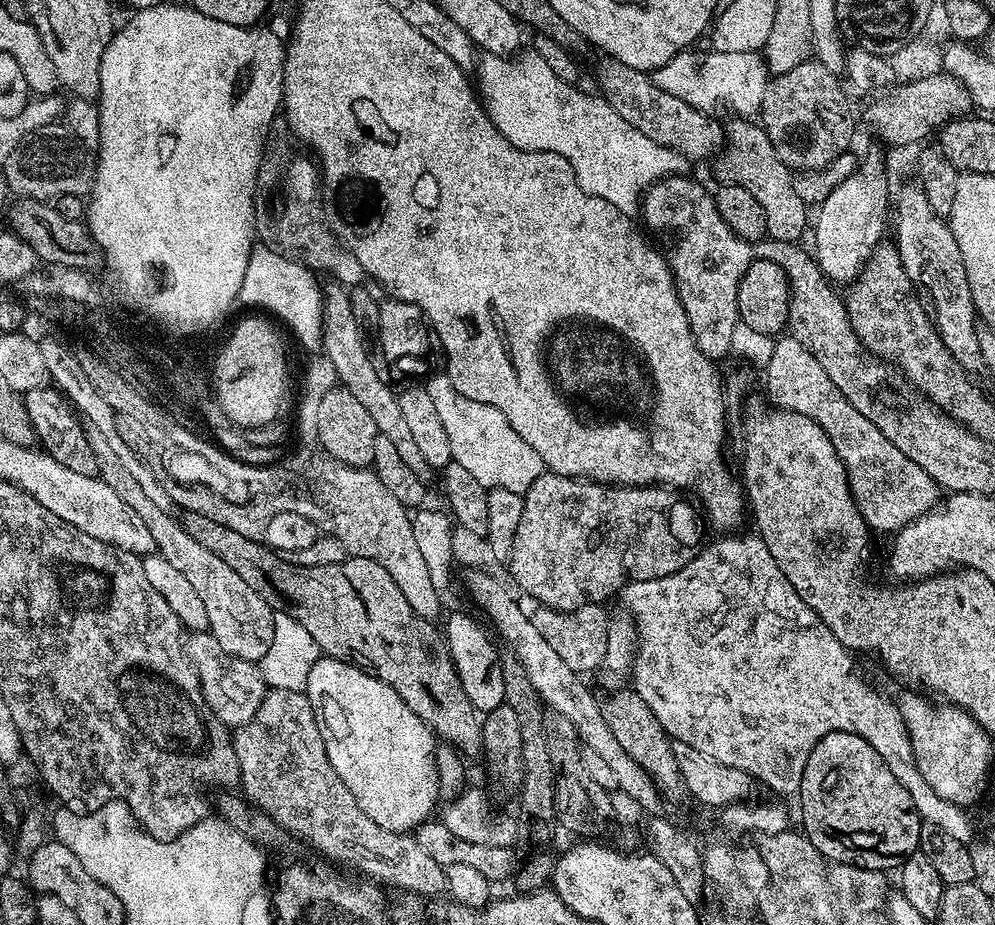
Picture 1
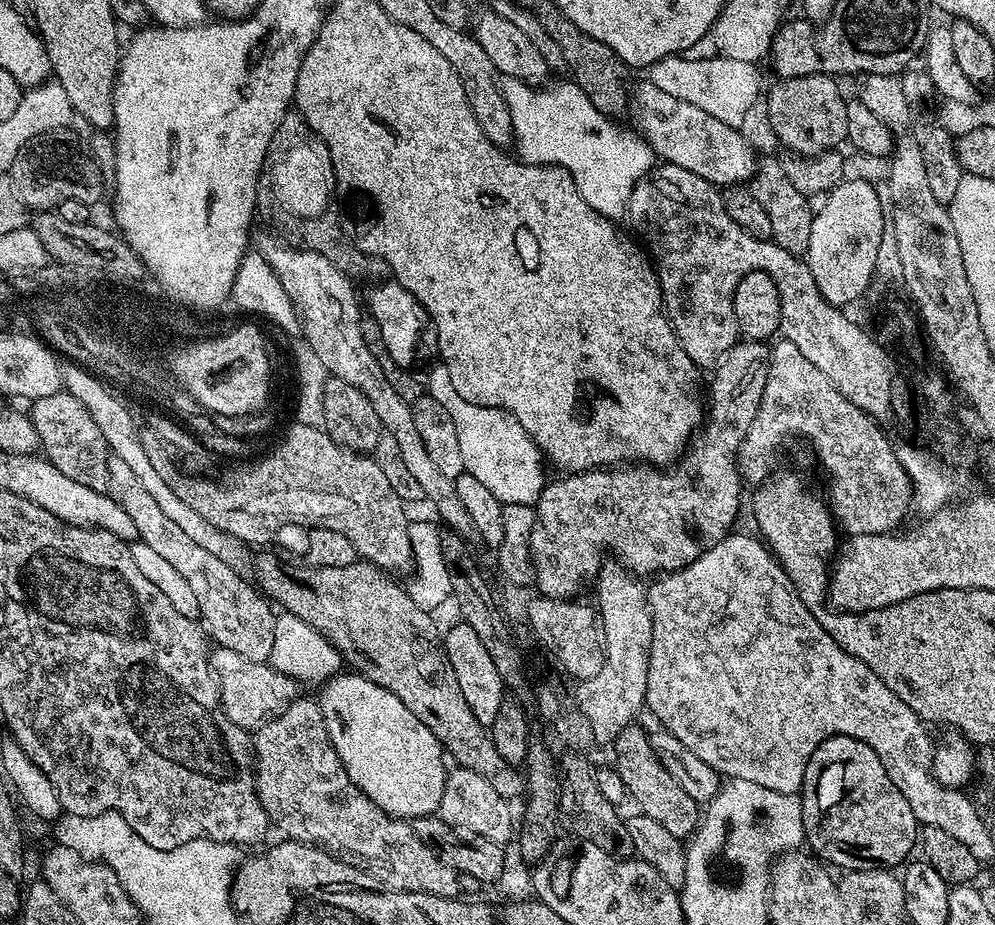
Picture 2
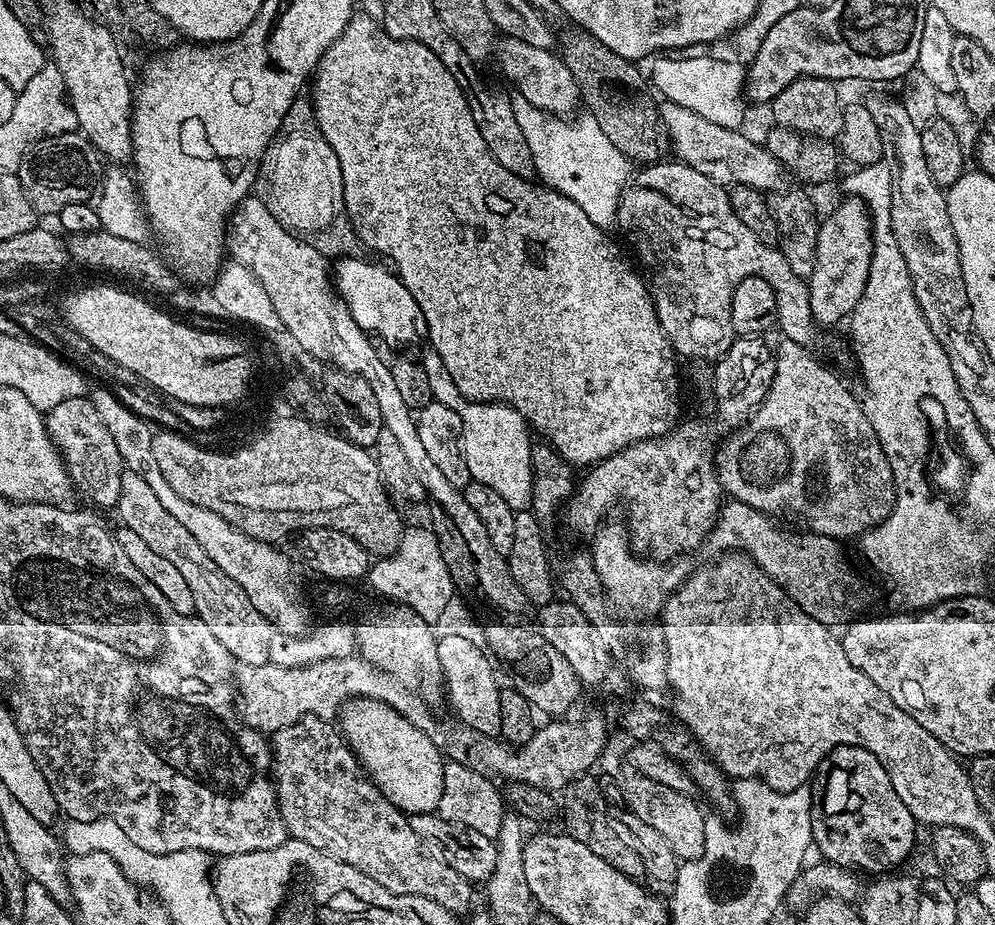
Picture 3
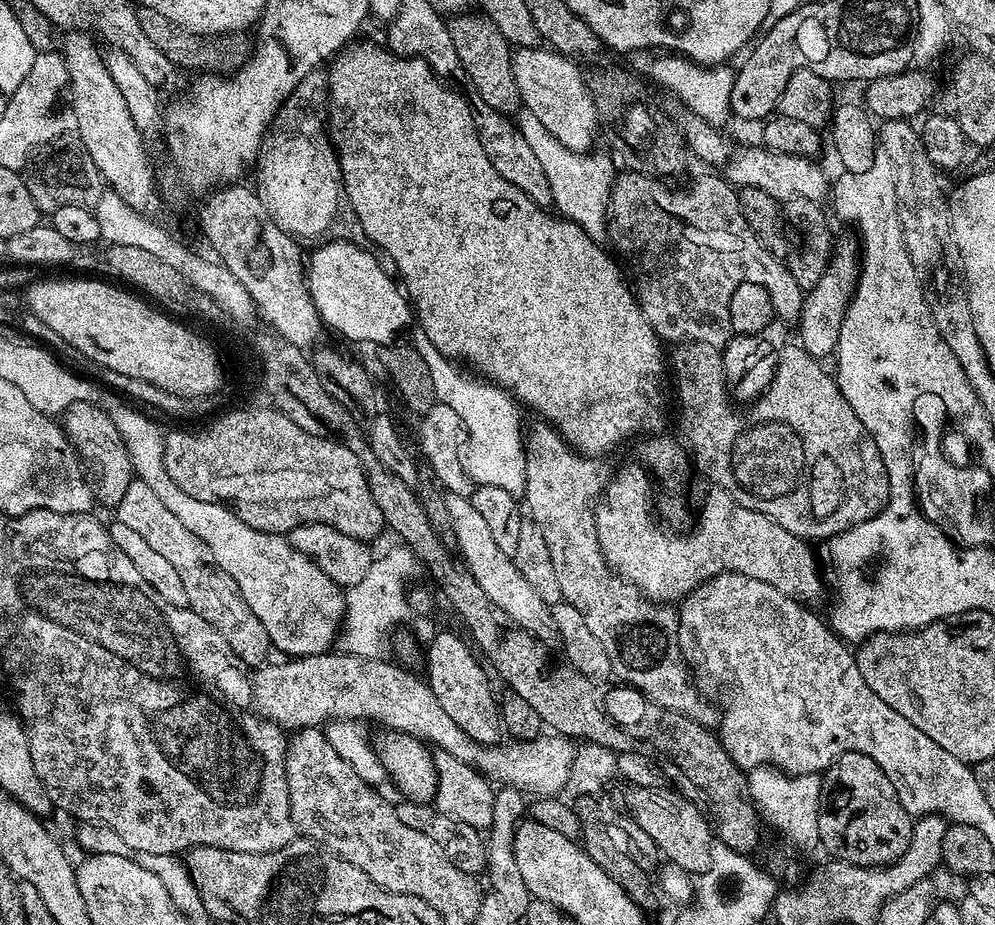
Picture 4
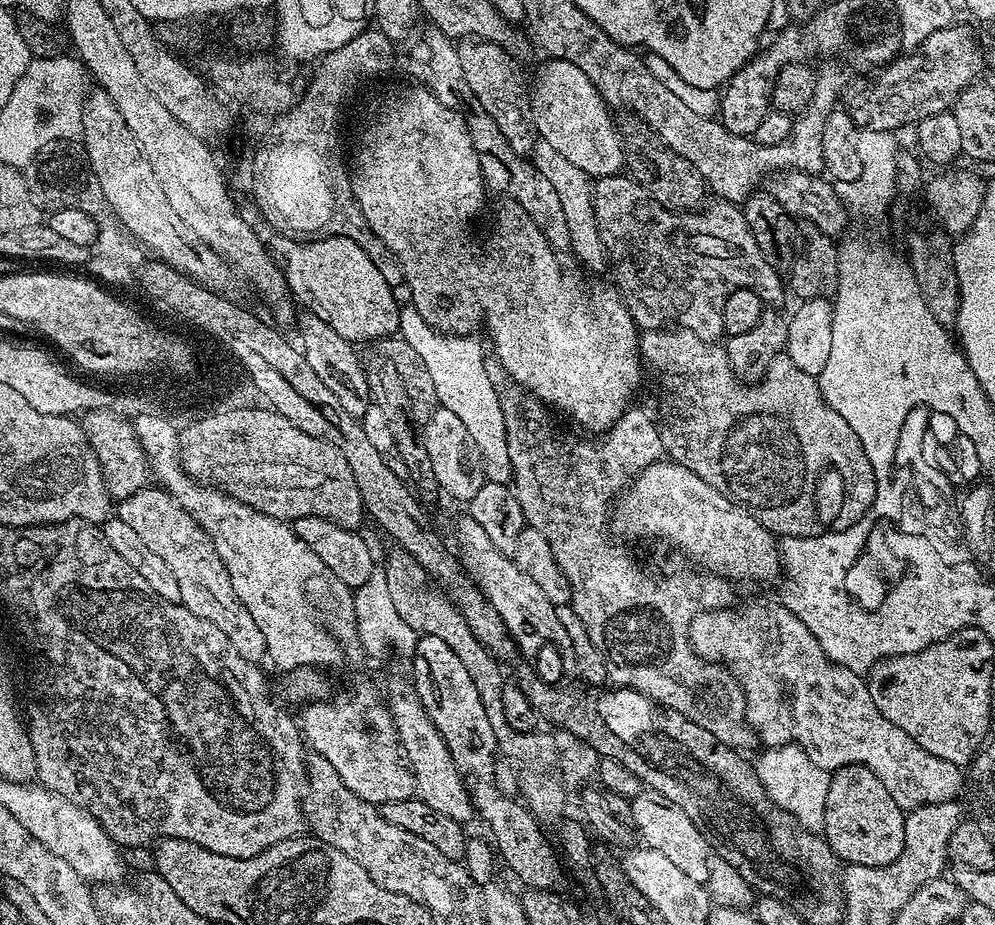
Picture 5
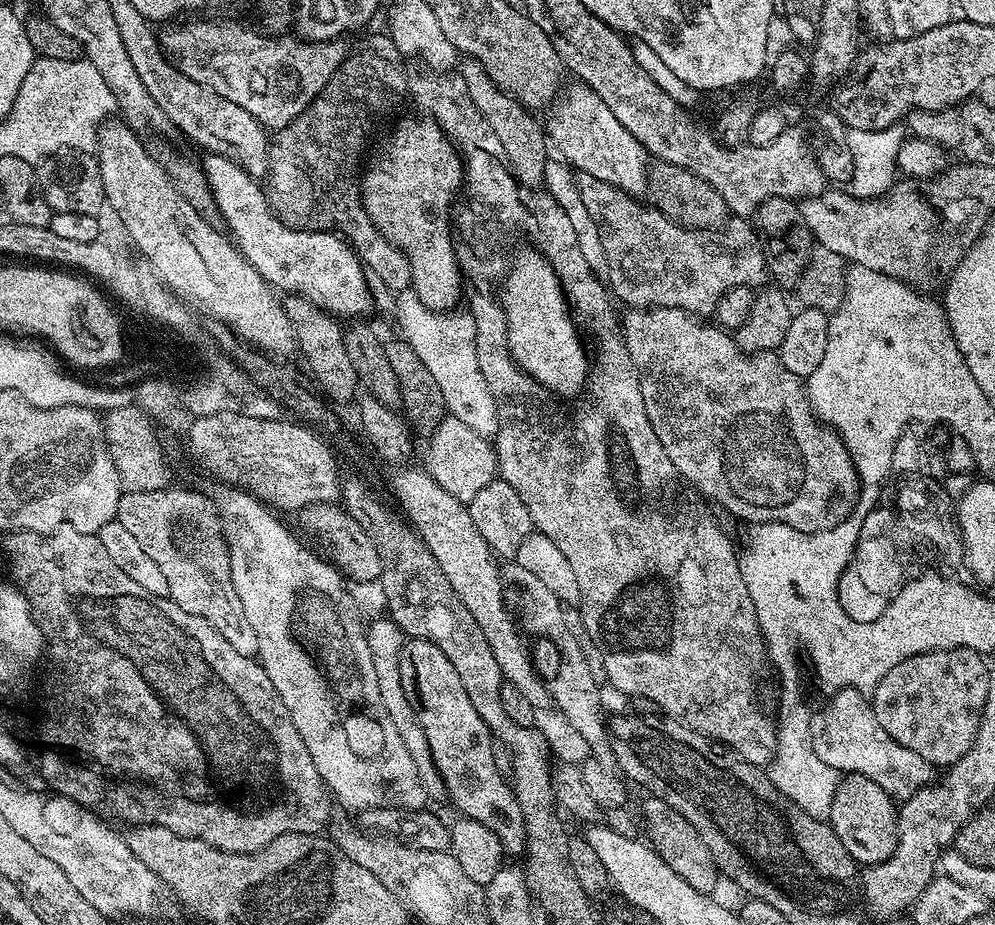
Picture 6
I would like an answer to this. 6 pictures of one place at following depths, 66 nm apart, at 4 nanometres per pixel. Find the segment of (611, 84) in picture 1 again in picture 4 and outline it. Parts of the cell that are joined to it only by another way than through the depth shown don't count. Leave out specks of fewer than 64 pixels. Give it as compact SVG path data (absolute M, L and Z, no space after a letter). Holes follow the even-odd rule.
M763 146L744 148L735 153L726 165L726 179L733 186L758 186L766 190L774 199L781 202L789 200L823 201L830 192L830 176L816 165L815 159L806 156L791 156L780 152L770 152Z

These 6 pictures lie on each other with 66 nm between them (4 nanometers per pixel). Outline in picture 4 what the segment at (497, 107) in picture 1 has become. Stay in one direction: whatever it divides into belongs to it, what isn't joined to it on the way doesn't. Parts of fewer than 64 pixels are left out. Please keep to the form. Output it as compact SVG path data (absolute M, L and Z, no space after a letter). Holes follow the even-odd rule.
M524 110L519 116L518 127L522 138L526 138L530 150L534 150L534 155L546 173L546 182L550 182L555 211L561 217L576 223L592 240L603 241L608 223L608 199L614 179L611 162L604 156L571 152L562 146L562 142L558 142L558 138L554 138L554 134L550 134L550 130L546 130L546 126L542 126L542 122L538 122L538 118L534 118L534 114Z

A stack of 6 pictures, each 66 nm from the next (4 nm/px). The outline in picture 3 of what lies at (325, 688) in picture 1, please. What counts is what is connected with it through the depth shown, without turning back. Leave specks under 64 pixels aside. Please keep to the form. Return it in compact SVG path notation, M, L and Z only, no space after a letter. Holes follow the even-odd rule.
M365 696L347 700L338 713L339 720L344 743L358 757L359 767L395 808L405 814L437 811L446 760L414 722L398 714L398 710L386 702Z

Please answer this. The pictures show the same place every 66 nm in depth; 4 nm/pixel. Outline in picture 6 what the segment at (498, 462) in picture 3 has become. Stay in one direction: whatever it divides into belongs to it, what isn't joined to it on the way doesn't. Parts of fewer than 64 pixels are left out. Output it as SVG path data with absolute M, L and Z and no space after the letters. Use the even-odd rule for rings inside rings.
M411 290L395 293L394 300L399 335L414 350L414 354L422 358L426 370L434 374L434 382L438 382L438 390L442 390L447 415L466 422L466 426L479 436L495 437L498 410L494 406L494 394L490 394L490 386L486 386L486 378L482 378L482 370L478 370L472 313L467 310L436 312L427 308L418 294Z

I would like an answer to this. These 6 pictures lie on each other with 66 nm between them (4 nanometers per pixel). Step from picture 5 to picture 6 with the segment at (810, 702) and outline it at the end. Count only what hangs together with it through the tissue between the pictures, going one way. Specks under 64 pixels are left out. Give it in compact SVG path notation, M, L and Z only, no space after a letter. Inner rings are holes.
M845 686L835 693L836 697L824 708L820 724L813 723L810 728L812 745L818 758L828 766L834 766L842 774L857 772L882 786L888 795L903 802L920 788L933 783L934 766L914 754L882 728L882 722L874 714L869 697L857 688Z

